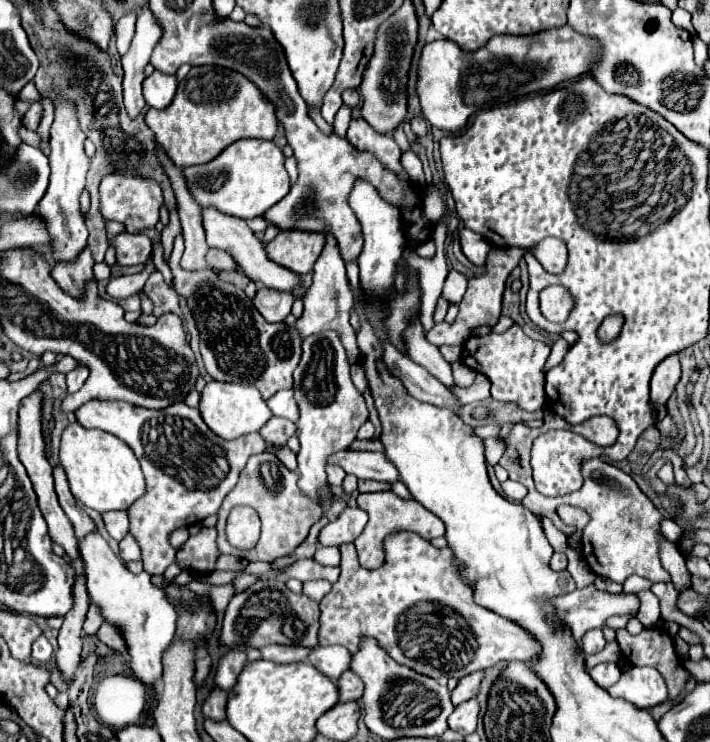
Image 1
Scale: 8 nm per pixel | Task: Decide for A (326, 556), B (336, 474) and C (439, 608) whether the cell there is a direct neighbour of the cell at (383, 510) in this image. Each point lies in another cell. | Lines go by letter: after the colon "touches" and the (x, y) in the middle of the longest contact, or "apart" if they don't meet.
A: apart
B: apart
C: touches (384, 548)

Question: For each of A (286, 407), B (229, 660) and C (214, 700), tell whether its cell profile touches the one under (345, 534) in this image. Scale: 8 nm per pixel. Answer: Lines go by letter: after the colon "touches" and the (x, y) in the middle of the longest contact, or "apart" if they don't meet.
A: apart
B: apart
C: apart

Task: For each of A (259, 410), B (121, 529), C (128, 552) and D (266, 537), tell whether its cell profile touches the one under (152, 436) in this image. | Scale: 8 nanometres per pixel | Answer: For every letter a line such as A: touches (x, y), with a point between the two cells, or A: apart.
A: touches (221, 436)
B: touches (128, 521)
C: touches (137, 543)
D: touches (238, 478)

